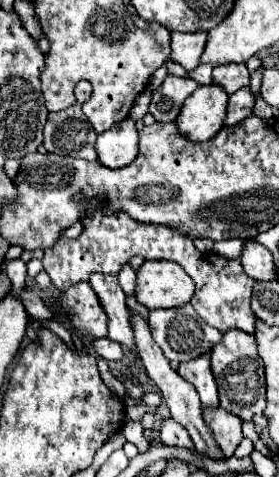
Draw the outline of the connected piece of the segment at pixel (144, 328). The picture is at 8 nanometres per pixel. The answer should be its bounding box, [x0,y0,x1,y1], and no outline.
[129,309,223,461]

